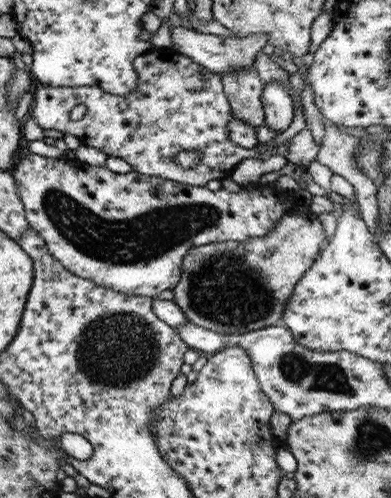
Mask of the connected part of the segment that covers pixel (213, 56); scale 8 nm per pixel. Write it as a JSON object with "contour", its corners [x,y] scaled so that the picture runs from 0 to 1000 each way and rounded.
{"contour":[[[435,52],[440,94],[453,108],[483,116],[494,127],[512,129],[535,145],[588,147],[606,139],[642,139],[645,127],[673,92],[685,84],[683,68],[645,68],[624,74],[524,70],[478,52]]]}

